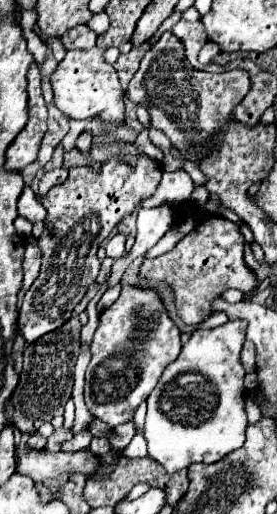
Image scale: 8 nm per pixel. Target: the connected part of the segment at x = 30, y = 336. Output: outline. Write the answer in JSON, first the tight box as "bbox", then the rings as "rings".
{"bbox":[18,156,162,344],"rings":[[[140,156],[136,168],[110,160],[102,166],[100,174],[94,174],[86,166],[72,168],[64,184],[50,188],[46,196],[37,195],[48,214],[44,220],[46,228],[38,238],[38,246],[42,250],[42,270],[38,280],[26,292],[18,318],[18,330],[26,344],[70,320],[74,306],[84,298],[88,286],[94,284],[98,276],[100,260],[96,250],[100,242],[110,236],[114,226],[122,222],[134,206],[140,206],[142,200],[154,194],[160,178],[162,168],[148,156]]]}

